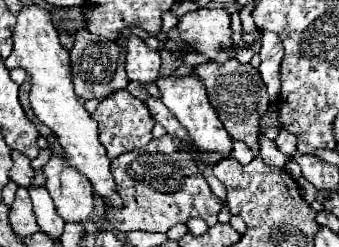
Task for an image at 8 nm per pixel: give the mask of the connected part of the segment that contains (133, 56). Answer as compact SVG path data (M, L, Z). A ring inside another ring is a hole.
M130 35L128 37L128 53L126 53L126 71L130 81L138 81L142 85L154 83L158 79L162 59L156 49L144 45L142 39Z

